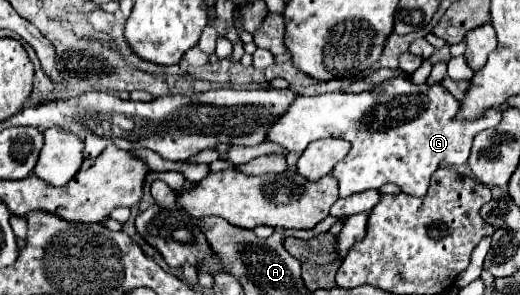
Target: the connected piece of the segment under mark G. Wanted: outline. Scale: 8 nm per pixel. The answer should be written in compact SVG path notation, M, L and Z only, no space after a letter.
M394 77L386 79L382 85L376 85L370 91L364 93L324 93L316 97L296 97L286 115L282 119L274 121L274 127L266 133L266 141L278 143L286 151L296 151L302 153L312 141L324 139L324 137L340 137L348 141L350 153L332 169L334 179L338 179L338 189L340 189L340 199L346 199L354 193L366 191L366 189L380 189L384 183L396 183L404 193L414 195L414 197L424 197L428 191L428 183L432 173L440 165L456 167L468 161L472 139L476 133L496 127L502 115L494 109L484 113L480 119L474 121L458 121L454 119L458 111L458 101L440 85L428 87L426 83L414 85L410 77Z

